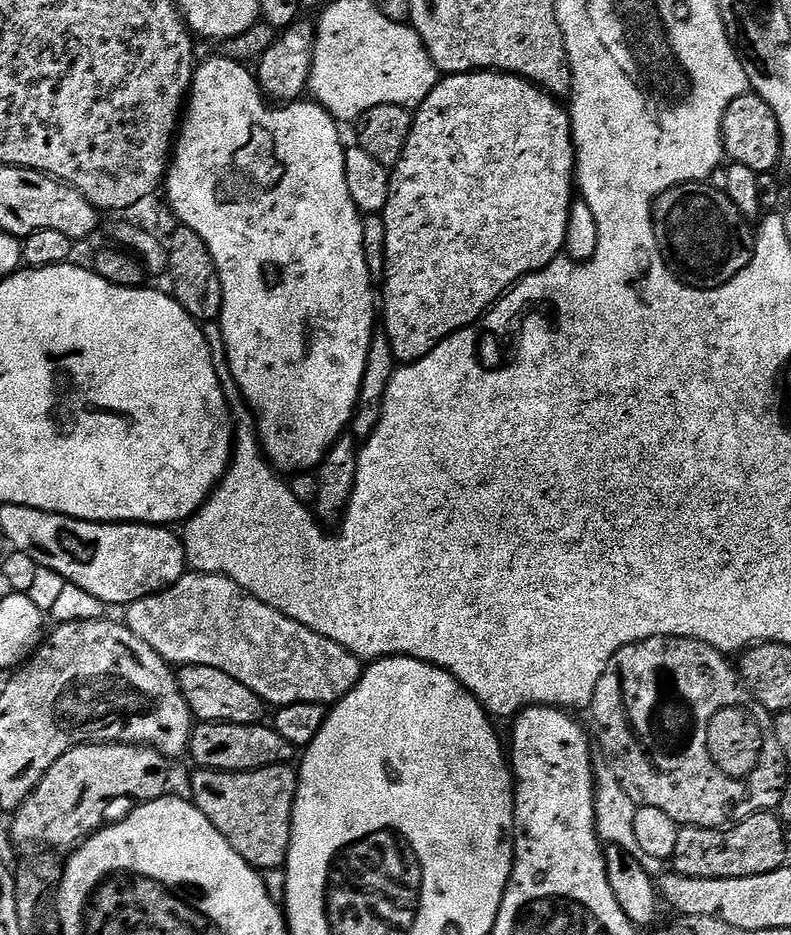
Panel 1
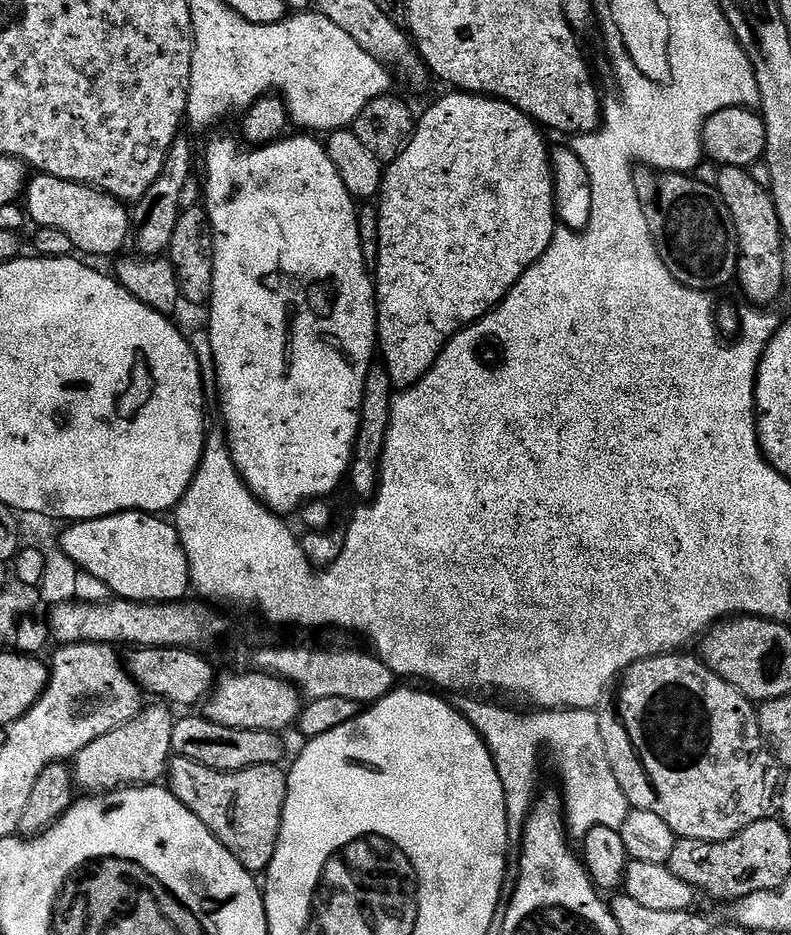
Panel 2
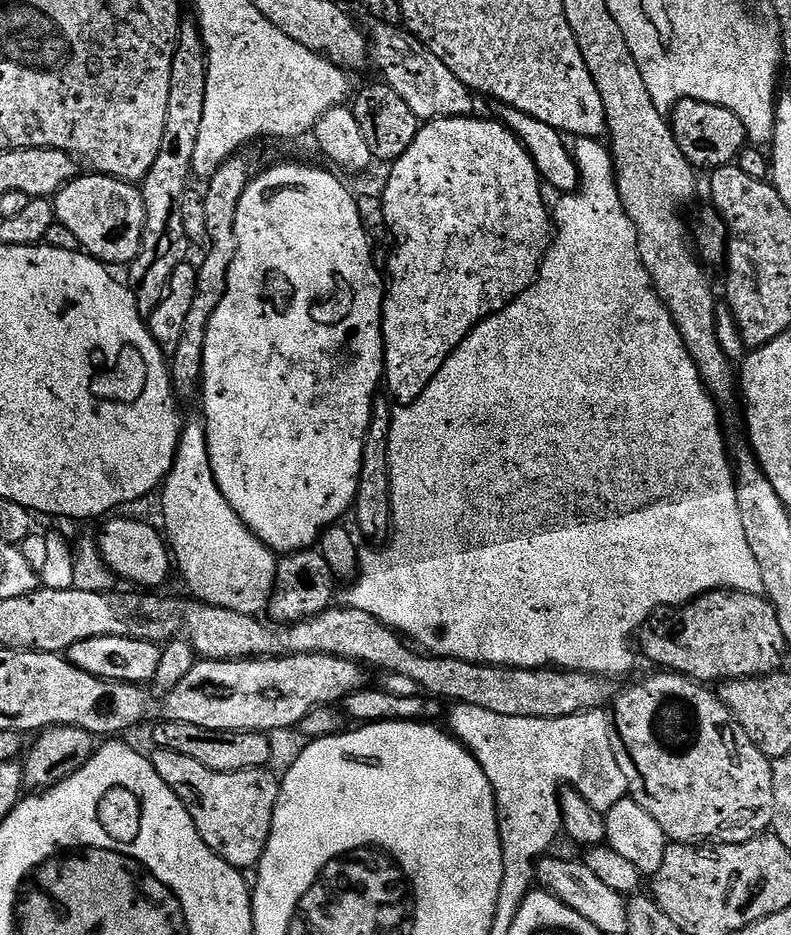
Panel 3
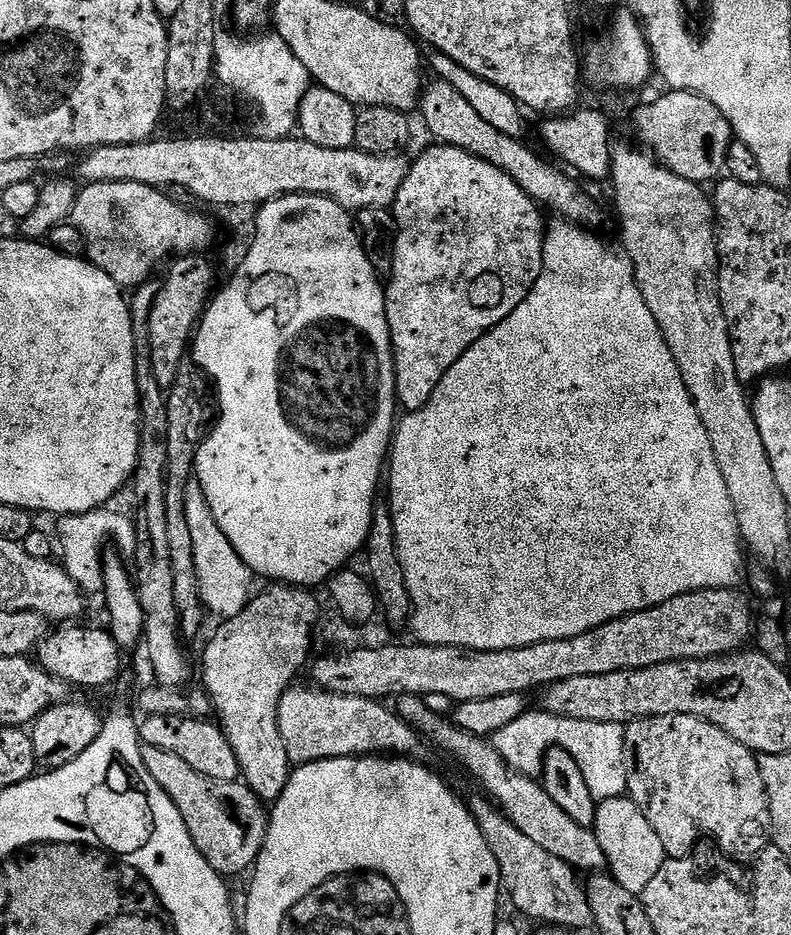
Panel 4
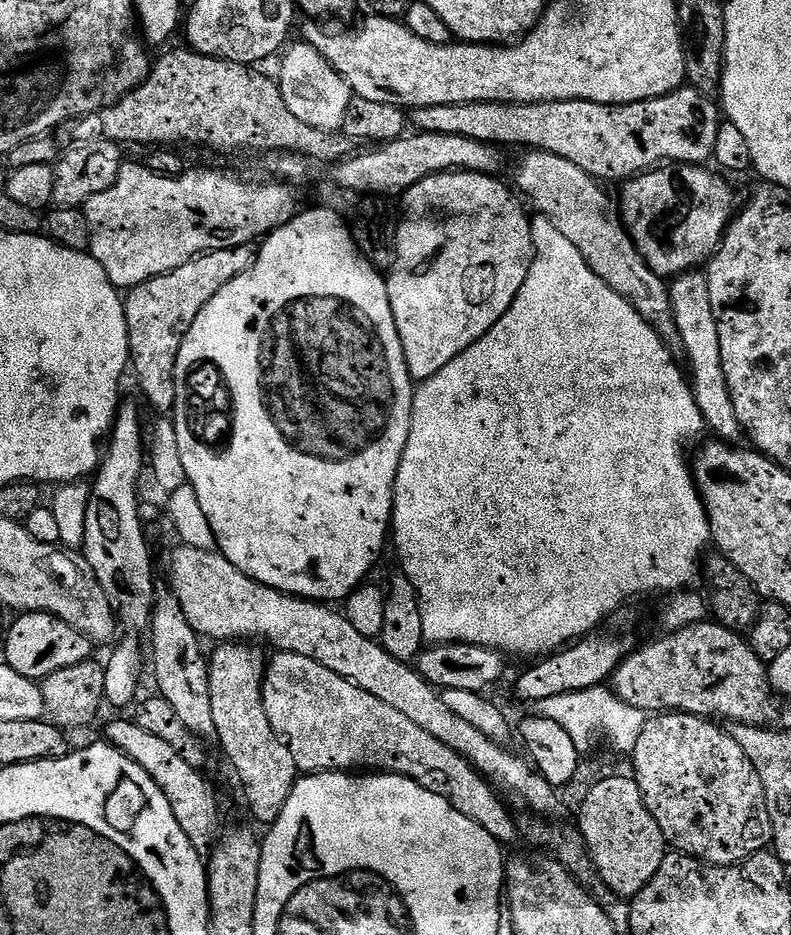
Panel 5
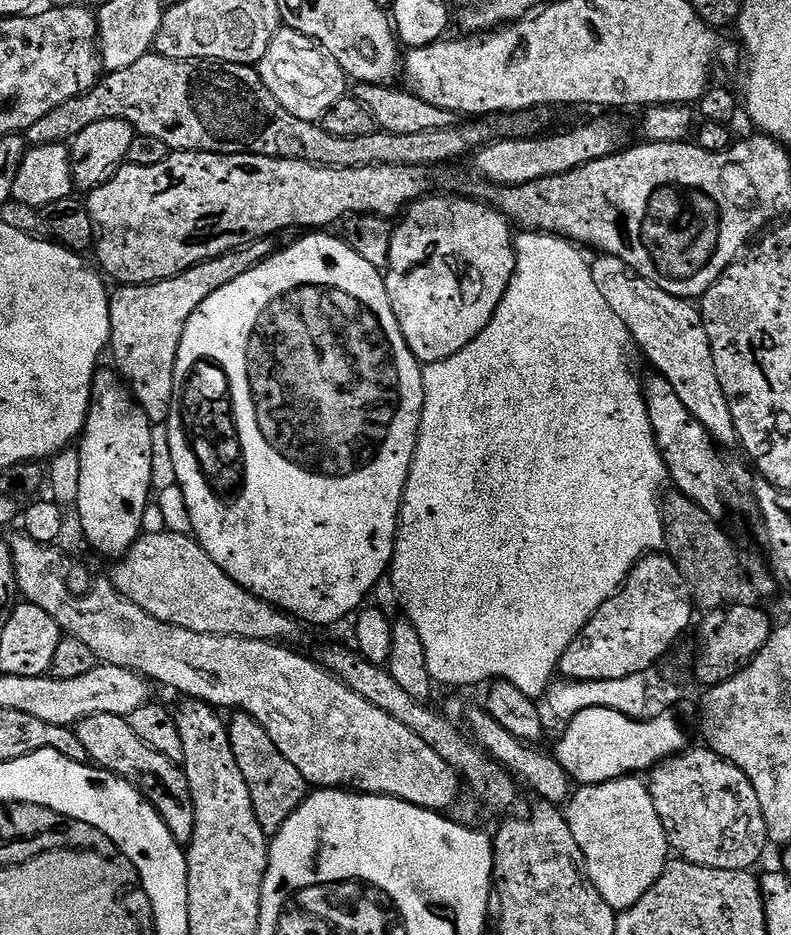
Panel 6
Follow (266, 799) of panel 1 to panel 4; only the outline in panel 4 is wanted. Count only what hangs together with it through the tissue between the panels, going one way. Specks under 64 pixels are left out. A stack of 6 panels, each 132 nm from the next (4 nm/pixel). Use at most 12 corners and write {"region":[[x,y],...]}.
{"region":[[150,744],[150,774],[225,877],[247,873],[270,819],[239,779]]}

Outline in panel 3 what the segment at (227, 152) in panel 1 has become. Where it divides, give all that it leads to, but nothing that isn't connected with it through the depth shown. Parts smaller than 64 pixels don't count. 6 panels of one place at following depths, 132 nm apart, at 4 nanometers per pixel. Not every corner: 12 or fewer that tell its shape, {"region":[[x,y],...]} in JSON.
{"region":[[327,167],[261,171],[204,347],[277,554],[356,502],[386,280]]}

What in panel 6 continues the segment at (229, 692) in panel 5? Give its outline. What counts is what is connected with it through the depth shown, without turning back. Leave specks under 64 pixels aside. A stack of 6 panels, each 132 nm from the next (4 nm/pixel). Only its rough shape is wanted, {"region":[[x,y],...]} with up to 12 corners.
{"region":[[250,714],[227,721],[238,770],[269,838],[310,795]]}

